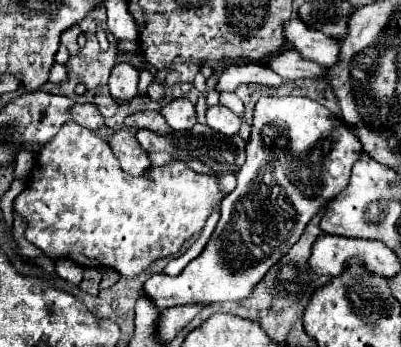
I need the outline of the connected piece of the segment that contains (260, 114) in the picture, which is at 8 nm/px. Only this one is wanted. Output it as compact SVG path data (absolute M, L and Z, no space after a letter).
M263 95L257 105L255 105L255 117L253 117L253 131L251 131L251 139L247 141L247 159L245 159L245 165L239 169L237 173L237 187L221 201L221 219L211 235L211 239L207 241L205 249L201 251L199 257L195 257L183 271L181 275L177 277L169 277L169 275L155 275L153 279L157 279L159 283L147 283L143 285L143 291L145 295L151 299L151 303L155 303L155 307L159 309L169 309L169 307L179 307L179 305L209 305L209 303L215 303L215 301L239 301L239 299L245 299L247 295L251 295L253 287L265 277L265 273L299 241L305 225L311 221L311 217L321 209L323 203L331 201L335 195L339 195L339 191L343 191L347 187L347 181L349 181L349 175L351 175L351 167L353 163L359 159L359 155L363 153L363 147L361 147L361 141L359 137L355 135L353 127L349 127L347 123L339 121L329 109L325 109L323 105L319 105L317 101L313 99L307 99L307 97L267 97Z

